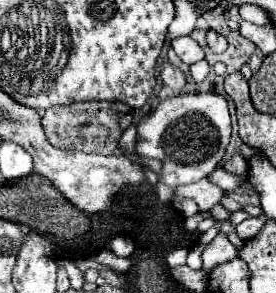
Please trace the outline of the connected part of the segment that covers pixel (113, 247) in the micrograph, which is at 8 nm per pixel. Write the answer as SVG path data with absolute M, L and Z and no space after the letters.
M114 237L112 241L110 241L110 247L108 247L114 255L118 255L118 257L130 257L132 255L132 251L134 251L134 241L132 239L128 239L128 237Z

